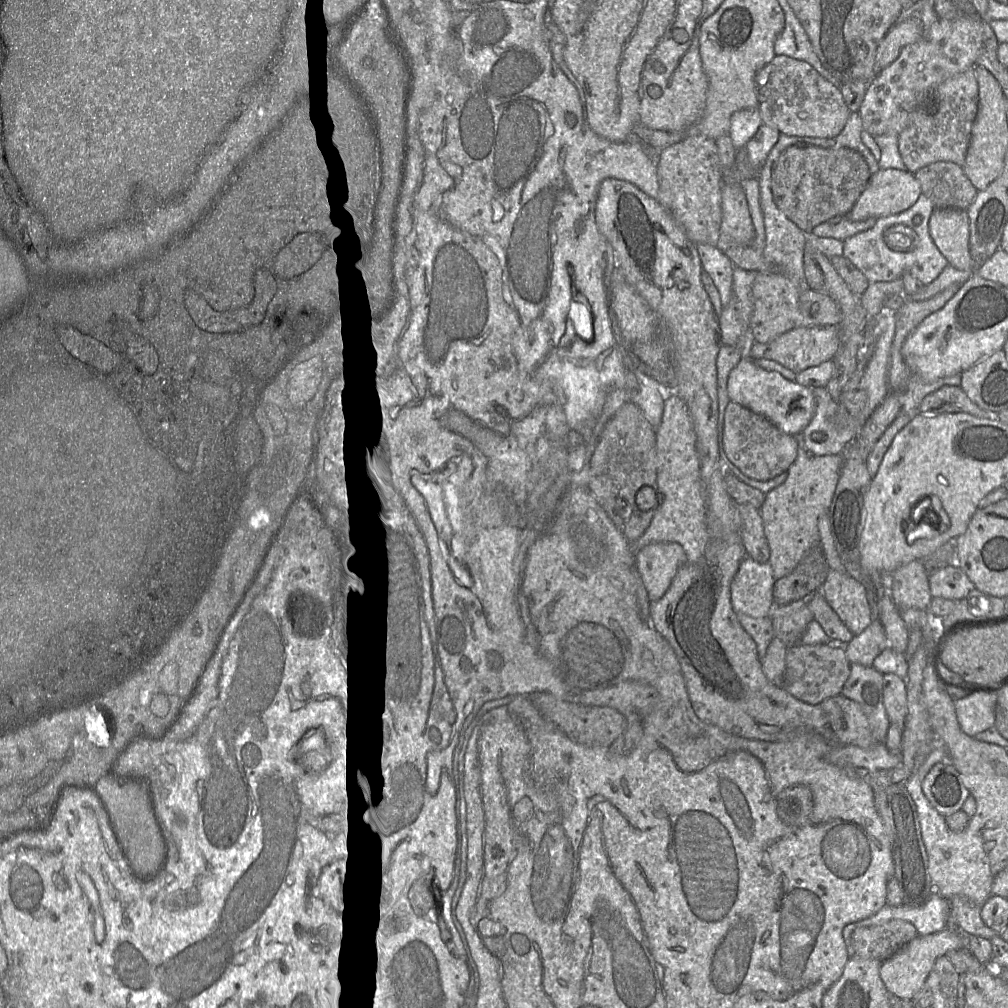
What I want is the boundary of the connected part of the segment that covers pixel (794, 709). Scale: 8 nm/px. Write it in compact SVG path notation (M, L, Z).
M609 178L601 183L596 200L595 214L599 232L602 234L602 236L605 238L605 240L611 247L614 259L616 261L616 266L617 268L620 269L620 273L623 276L624 280L661 317L661 319L666 323L667 327L670 330L674 344L674 365L675 365L675 379L672 384L672 390L686 403L693 423L694 432L696 435L695 446L699 457L700 474L705 487L706 502L707 502L706 524L709 541L704 556L697 562L688 562L683 566L681 566L678 569L676 575L674 576L666 593L659 600L655 602L650 602L649 608L650 622L652 626L669 643L678 659L694 713L700 720L720 728L726 733L746 739L774 742L786 738L793 732L808 729L822 736L832 747L854 745L863 749L867 749L874 746L876 743L872 737L867 716L865 715L861 706L857 702L846 698L842 694L838 694L829 697L818 704L811 705L795 698L783 687L778 687L772 684L767 679L766 675L763 672L762 660L758 656L755 642L746 633L746 631L742 628L742 626L738 622L736 613L732 607L731 583L740 567L741 562L744 560L747 554L741 538L741 518L738 510L738 505L731 498L726 489L724 481L724 470L721 464L721 459L718 451L717 357L722 344L720 340L719 315L717 315L717 313L715 312L713 304L704 289L704 285L702 286L701 283L701 274L703 272L703 269L697 249L697 244L693 243L687 237L684 230L680 227L680 225L677 223L671 212L665 206L663 206L657 199L648 196L639 188L637 188L635 185L627 181Z

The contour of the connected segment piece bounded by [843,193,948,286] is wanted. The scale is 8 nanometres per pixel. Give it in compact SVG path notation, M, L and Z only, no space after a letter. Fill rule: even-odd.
M921 193L917 202L907 210L898 214L876 218L875 225L872 228L859 232L843 241L843 256L845 256L854 266L856 266L856 268L858 268L864 274L869 283L890 282L901 278L904 273L909 272L924 286L931 284L948 265L947 259L939 251L929 233L929 221L934 208L935 207L933 203ZM897 224L903 224L911 228L914 232L913 245L909 246L910 251L892 251L884 241L884 231L888 227Z

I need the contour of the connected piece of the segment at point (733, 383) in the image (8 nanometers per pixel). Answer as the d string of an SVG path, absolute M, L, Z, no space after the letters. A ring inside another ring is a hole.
M742 359L731 371L728 379L730 400L766 417L782 432L791 436L798 436L814 416L813 391L808 387L785 379L777 372L760 367L755 361Z

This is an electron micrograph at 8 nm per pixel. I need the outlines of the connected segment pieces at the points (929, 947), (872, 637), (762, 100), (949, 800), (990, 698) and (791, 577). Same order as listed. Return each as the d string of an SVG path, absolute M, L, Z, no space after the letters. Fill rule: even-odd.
M950 928L926 936L916 936L892 957L881 963L880 979L892 998L910 1001L923 987L936 959L946 956L950 951L966 950L964 948L967 939L968 936L965 934Z
M876 603L870 604L872 611L871 624L860 634L844 645L850 664L872 666L874 659L888 647L888 639L884 626L879 618Z
M775 55L771 62L758 71L755 92L762 124L772 126L787 136L832 138L842 131L851 114L839 87L820 75L810 64L784 55Z
M947 760L935 764L922 781L922 791L943 816L962 808L970 795L956 768Z
M975 692L954 702L961 730L974 737L995 724L996 693Z
M815 545L792 572L776 581L773 588L774 603L785 605L808 599L813 593L821 590L829 570L821 545Z

